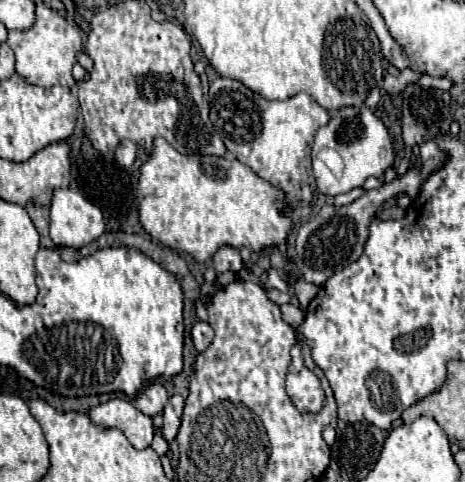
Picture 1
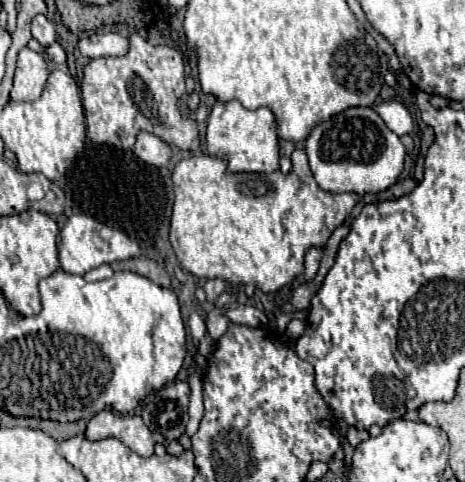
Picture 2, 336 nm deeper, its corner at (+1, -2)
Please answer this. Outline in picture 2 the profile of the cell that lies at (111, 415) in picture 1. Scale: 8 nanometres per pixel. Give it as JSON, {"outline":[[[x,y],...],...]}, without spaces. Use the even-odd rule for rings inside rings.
{"outline":[[[102,410],[88,422],[85,436],[92,442],[114,436],[122,444],[126,444],[132,452],[136,452],[140,456],[152,456],[154,454],[152,432],[142,422],[140,416],[120,416],[120,414]]]}

